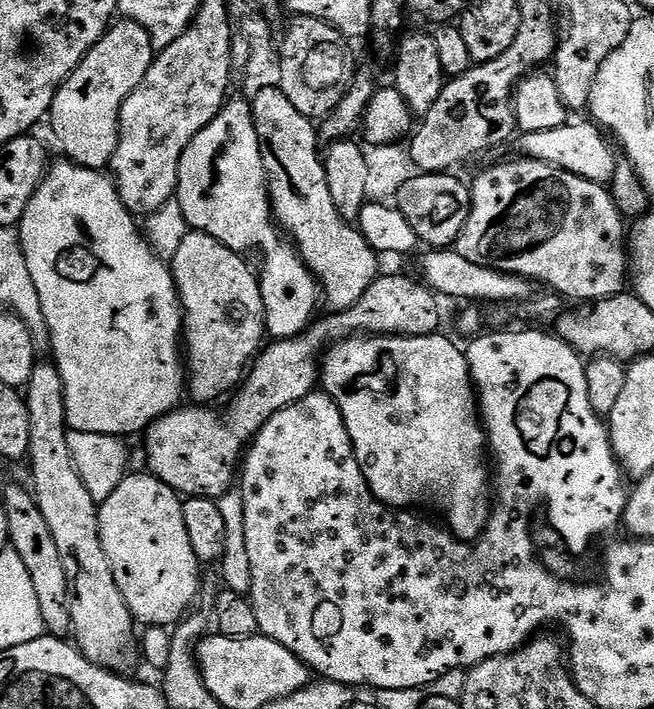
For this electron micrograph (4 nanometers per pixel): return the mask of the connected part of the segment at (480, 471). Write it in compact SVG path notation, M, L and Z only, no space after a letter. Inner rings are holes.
M357 334L347 340L341 340L327 349L322 360L322 388L328 397L335 402L344 419L346 430L350 434L352 449L356 455L358 466L366 478L368 488L383 504L397 510L416 510L419 504L433 504L445 516L447 527L459 540L469 542L478 540L488 525L490 515L490 500L484 495L490 492L490 468L484 465L486 456L486 433L478 407L478 393L472 382L472 371L463 347L459 348L452 340L447 340L444 334L430 336L374 336Z

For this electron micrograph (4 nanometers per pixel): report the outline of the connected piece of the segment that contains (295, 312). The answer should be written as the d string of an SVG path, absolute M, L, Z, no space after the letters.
M225 103L224 109L217 114L214 122L206 125L190 142L190 146L186 146L180 163L178 199L191 231L208 234L234 252L241 254L257 252L260 255L258 277L262 302L265 303L267 335L276 340L289 340L291 336L299 336L313 323L317 315L316 307L322 304L322 289L316 275L304 265L304 259L300 257L296 245L282 235L272 215L272 200L268 197L266 157L256 129L256 119L252 116L251 103L232 103Z

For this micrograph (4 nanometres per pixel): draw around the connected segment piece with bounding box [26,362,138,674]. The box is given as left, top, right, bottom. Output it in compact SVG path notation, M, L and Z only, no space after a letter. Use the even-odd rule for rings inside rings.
M36 363L34 374L30 374L30 382L26 386L30 414L30 446L26 460L32 463L30 488L36 497L38 510L42 510L42 518L46 518L50 525L50 535L54 537L58 555L62 557L62 567L66 569L71 635L76 636L75 647L91 664L117 674L128 674L132 663L138 660L137 653L133 651L134 621L126 606L126 598L122 598L122 590L118 590L118 582L114 582L114 570L110 570L106 550L102 550L98 502L90 498L90 490L86 490L86 482L82 482L74 466L68 445L70 429L66 422L64 383L55 363L47 363Z

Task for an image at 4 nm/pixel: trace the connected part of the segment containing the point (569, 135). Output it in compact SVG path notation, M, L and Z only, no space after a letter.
M569 122L558 126L558 130L525 132L519 137L521 139L520 148L524 151L521 153L527 159L541 160L547 164L553 164L556 168L566 170L570 174L578 174L595 184L611 185L618 163L617 149L615 147L612 149L608 145L609 137L595 123L587 123L575 124L575 122Z

